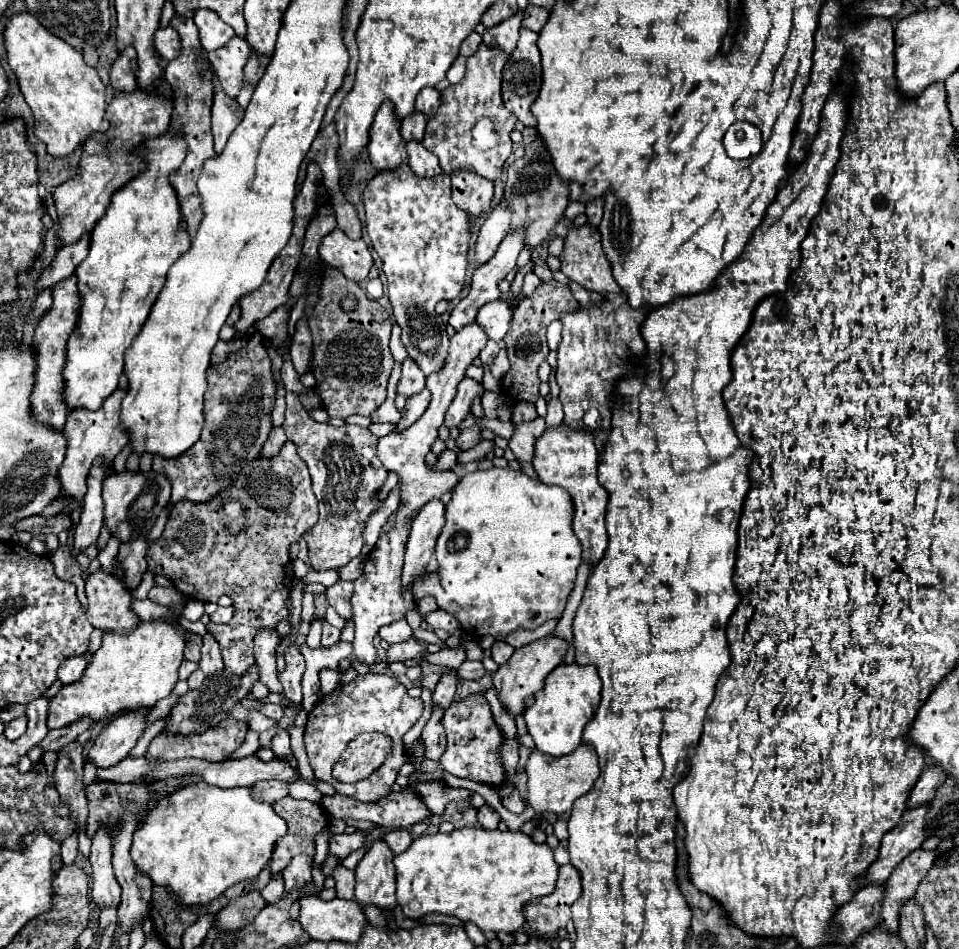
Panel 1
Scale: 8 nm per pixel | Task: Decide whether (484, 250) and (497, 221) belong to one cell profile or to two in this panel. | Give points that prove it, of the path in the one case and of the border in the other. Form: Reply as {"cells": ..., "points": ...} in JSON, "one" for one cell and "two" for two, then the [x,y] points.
{"cells":"one","points":[[489,236]]}

